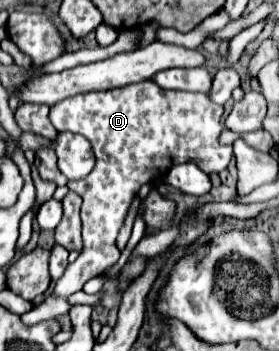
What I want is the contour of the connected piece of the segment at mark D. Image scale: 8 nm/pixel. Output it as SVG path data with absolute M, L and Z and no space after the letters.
M154 80L126 84L106 92L78 94L56 102L50 108L50 122L56 130L70 130L88 138L96 156L96 166L88 178L66 184L82 198L80 216L84 248L76 262L72 262L56 282L52 294L20 316L22 324L28 326L68 314L72 308L68 302L70 294L82 290L90 278L100 276L106 268L118 262L120 252L116 248L116 238L144 184L158 180L172 166L182 162L194 162L206 174L222 172L232 158L232 146L220 144L220 134L226 130L222 122L222 106L212 104L206 94L164 92Z

